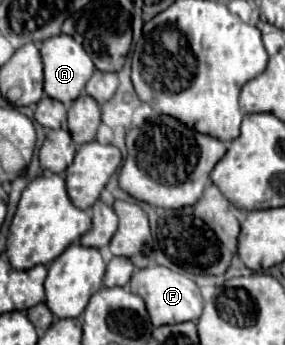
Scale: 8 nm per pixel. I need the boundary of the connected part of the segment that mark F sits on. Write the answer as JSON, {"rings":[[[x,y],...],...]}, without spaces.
{"rings":[[[152,265],[152,267],[144,267],[138,269],[132,275],[130,281],[130,291],[140,295],[146,303],[148,315],[152,325],[174,325],[174,323],[184,323],[184,321],[196,321],[202,313],[202,295],[200,295],[200,287],[190,281],[188,277],[162,267],[162,265]]]}

